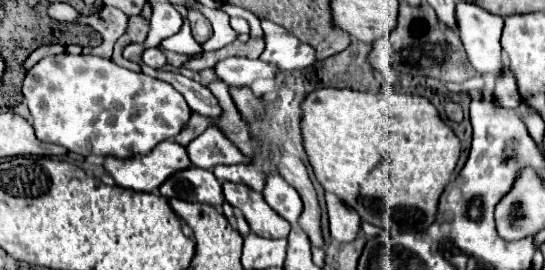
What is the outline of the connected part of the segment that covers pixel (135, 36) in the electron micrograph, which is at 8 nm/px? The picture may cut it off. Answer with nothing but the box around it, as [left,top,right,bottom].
[112,16,150,66]

